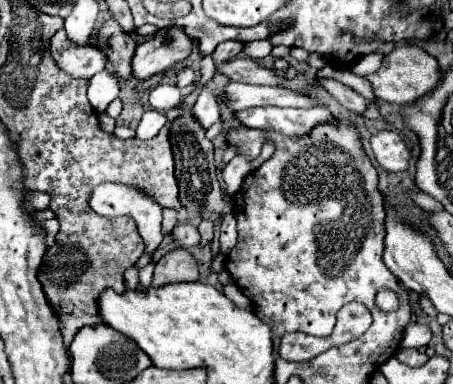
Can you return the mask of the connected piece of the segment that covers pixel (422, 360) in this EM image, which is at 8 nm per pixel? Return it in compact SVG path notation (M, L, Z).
M401 349L397 355L395 355L403 365L407 367L421 367L427 363L427 355L423 351L417 351L417 349Z

